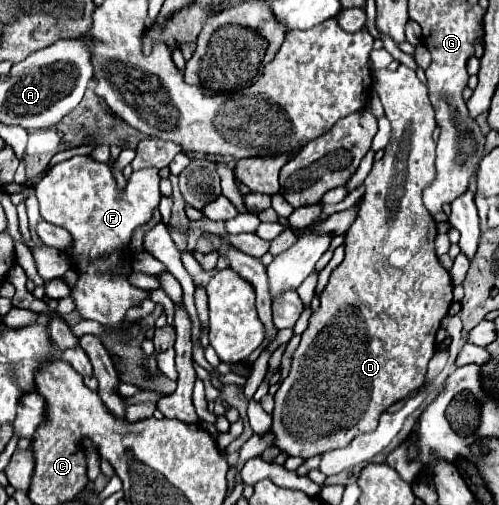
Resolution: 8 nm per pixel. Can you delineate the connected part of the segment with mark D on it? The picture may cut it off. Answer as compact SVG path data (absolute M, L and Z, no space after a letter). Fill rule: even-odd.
M399 63L399 67L395 71L387 68L375 70L372 68L372 84L371 90L377 91L377 95L381 97L381 103L385 107L385 115L391 121L391 141L385 147L385 155L379 161L379 165L373 165L371 173L365 179L365 195L363 195L363 203L359 207L359 215L355 219L355 223L351 225L351 229L345 235L345 259L341 265L337 265L329 277L329 285L325 287L325 291L321 293L321 305L319 309L311 315L309 319L309 327L305 329L305 333L301 335L301 343L297 347L297 351L293 353L293 365L289 375L283 379L279 391L275 393L275 409L273 409L273 425L271 431L275 435L275 447L279 447L281 451L287 451L291 457L299 455L303 459L309 459L313 455L319 453L327 453L333 449L339 449L343 445L347 445L351 439L355 439L361 433L369 433L375 429L379 415L383 411L387 411L389 405L393 405L395 401L405 399L411 391L415 391L423 381L425 381L425 373L427 373L427 363L435 353L435 333L441 325L441 319L449 313L449 307L453 303L453 281L447 269L443 269L439 265L439 259L435 255L435 237L437 237L437 225L435 219L431 217L431 213L423 207L423 189L429 187L435 181L435 141L433 141L433 131L435 131L435 109L429 101L427 89L425 85L419 81L417 73L413 69L409 69L407 65Z

